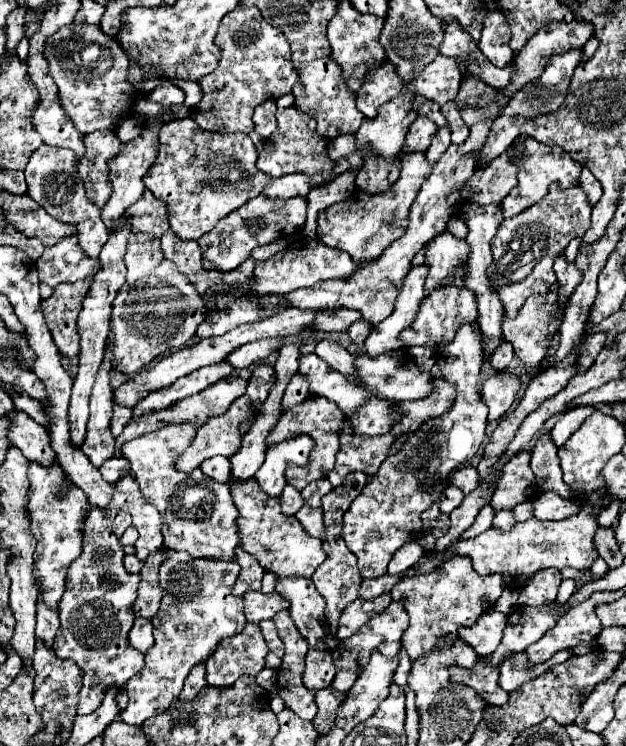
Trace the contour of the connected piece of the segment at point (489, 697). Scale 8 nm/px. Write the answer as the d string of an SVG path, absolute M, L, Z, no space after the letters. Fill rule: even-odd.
M479 657L473 669L453 667L449 671L453 683L469 685L489 705L505 705L509 701L509 693L499 685L499 667L493 669L493 665L489 665L485 659Z

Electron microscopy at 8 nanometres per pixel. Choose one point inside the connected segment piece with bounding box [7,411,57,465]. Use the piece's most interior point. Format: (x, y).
(30, 438)

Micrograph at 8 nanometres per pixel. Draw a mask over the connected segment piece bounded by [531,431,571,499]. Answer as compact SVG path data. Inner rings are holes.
M545 431L533 449L531 457L531 469L537 477L537 485L541 491L555 491L561 497L571 497L569 485L561 479L561 467L557 457L557 445L551 439L551 431Z

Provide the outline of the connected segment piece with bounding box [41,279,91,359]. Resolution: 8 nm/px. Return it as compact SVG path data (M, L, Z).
M83 279L77 283L61 283L55 287L53 297L41 301L47 327L63 357L75 359L79 355L77 315L81 311L81 301L89 293L89 289L91 279Z

